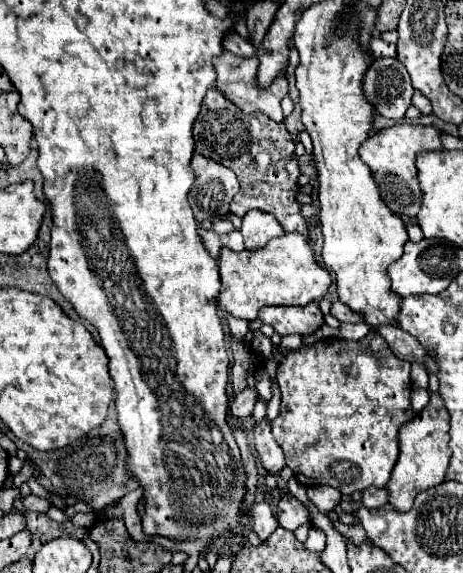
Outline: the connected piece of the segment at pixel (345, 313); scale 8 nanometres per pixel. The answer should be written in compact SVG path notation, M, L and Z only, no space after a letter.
M335 301L335 303L331 305L331 315L337 317L339 321L343 321L343 323L359 323L359 321L363 321L361 315L353 313L353 311L349 309L349 305L345 305L345 303L341 303L341 301Z

